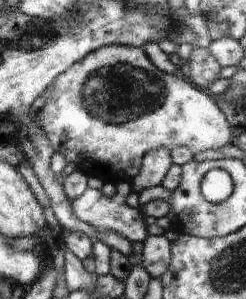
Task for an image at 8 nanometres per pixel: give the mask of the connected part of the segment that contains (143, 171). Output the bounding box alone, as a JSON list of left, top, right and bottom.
[130,148,173,193]

